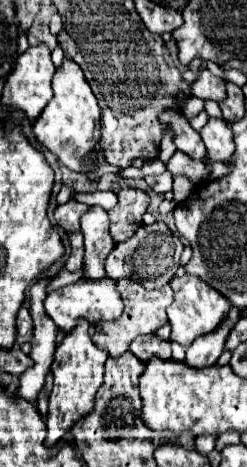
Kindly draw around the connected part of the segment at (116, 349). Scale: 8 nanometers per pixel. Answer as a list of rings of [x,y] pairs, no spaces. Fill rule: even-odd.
[[[122,278],[118,282],[118,290],[122,292],[122,300],[124,300],[124,312],[118,320],[110,320],[110,322],[98,322],[96,328],[94,328],[94,334],[92,334],[92,340],[100,346],[100,348],[106,348],[106,352],[112,356],[112,358],[118,358],[122,356],[122,352],[128,350],[130,342],[138,336],[138,334],[150,334],[154,330],[158,330],[160,326],[166,324],[166,308],[172,304],[172,288],[170,284],[162,286],[162,288],[154,288],[154,290],[148,290],[144,288],[140,282],[136,280],[130,280],[130,278]]]

